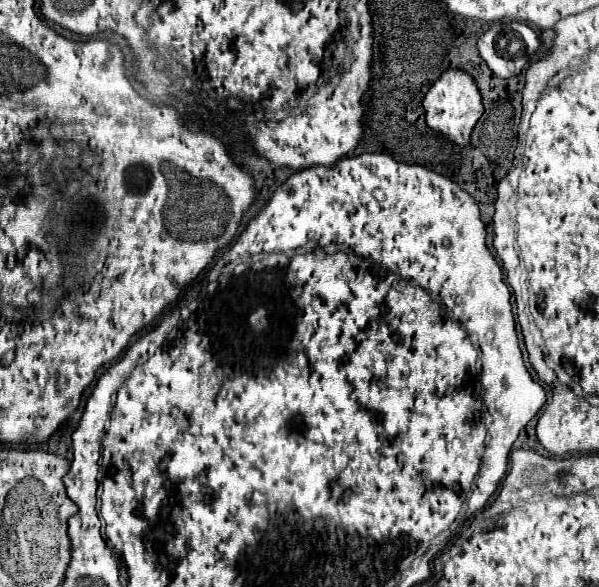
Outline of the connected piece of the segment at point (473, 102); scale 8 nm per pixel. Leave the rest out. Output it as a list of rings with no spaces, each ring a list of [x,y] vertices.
[[[448,69],[446,75],[442,75],[438,83],[434,83],[434,87],[424,97],[424,109],[426,109],[426,123],[434,131],[446,135],[458,147],[470,147],[472,129],[484,113],[484,107],[480,103],[480,93],[478,93],[474,79],[468,73],[456,71],[456,69]]]

